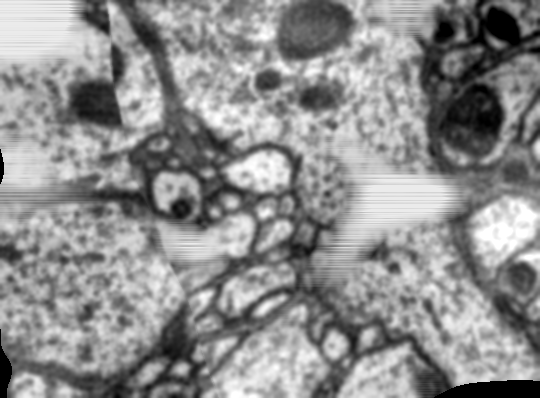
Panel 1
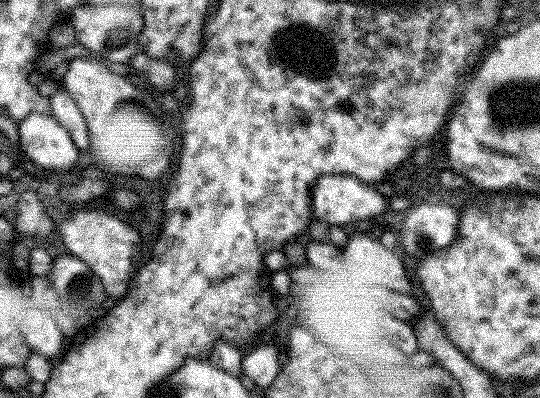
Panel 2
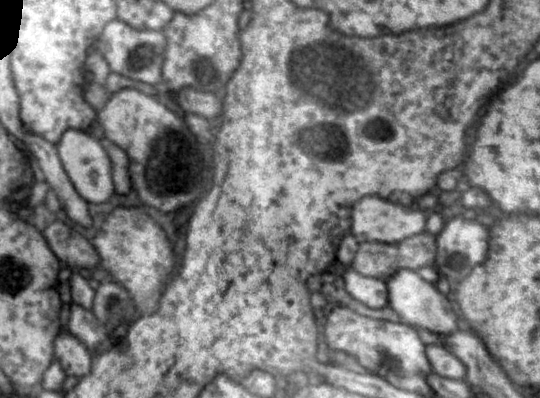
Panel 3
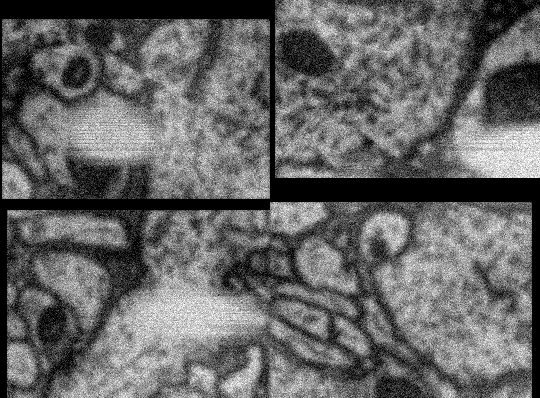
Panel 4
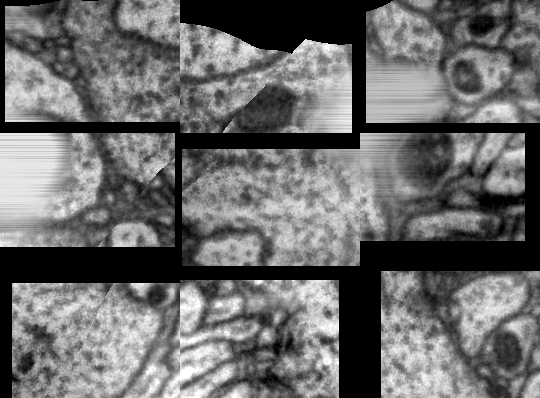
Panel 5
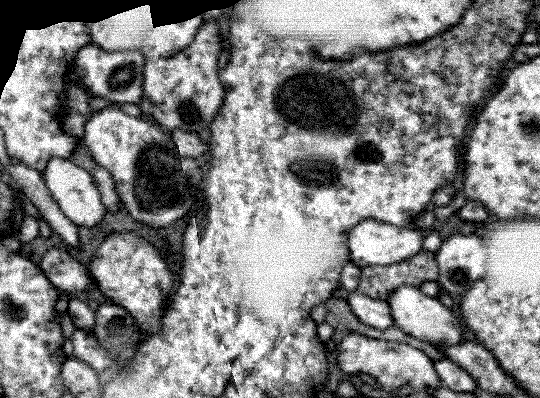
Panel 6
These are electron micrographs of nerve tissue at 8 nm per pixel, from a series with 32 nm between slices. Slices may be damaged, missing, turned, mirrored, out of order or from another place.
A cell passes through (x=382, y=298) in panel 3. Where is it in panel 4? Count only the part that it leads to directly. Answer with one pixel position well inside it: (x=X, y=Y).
(x=281, y=266)

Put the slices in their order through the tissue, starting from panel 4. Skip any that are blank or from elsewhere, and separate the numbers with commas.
4, 5, 2, 1, 6, 3

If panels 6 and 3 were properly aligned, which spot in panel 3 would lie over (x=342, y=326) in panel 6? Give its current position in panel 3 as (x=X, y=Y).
(x=335, y=299)

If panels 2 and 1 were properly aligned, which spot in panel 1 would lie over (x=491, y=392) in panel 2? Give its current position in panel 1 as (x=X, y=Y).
(x=117, y=395)

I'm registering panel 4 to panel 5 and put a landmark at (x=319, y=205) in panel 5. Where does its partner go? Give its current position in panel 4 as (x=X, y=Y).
(x=217, y=176)

